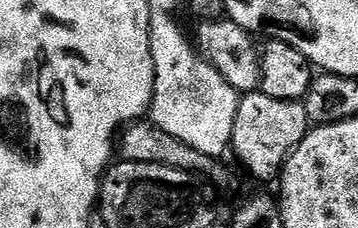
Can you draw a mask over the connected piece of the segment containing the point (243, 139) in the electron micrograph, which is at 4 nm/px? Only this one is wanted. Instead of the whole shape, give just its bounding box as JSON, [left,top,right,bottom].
[231,91,309,182]

